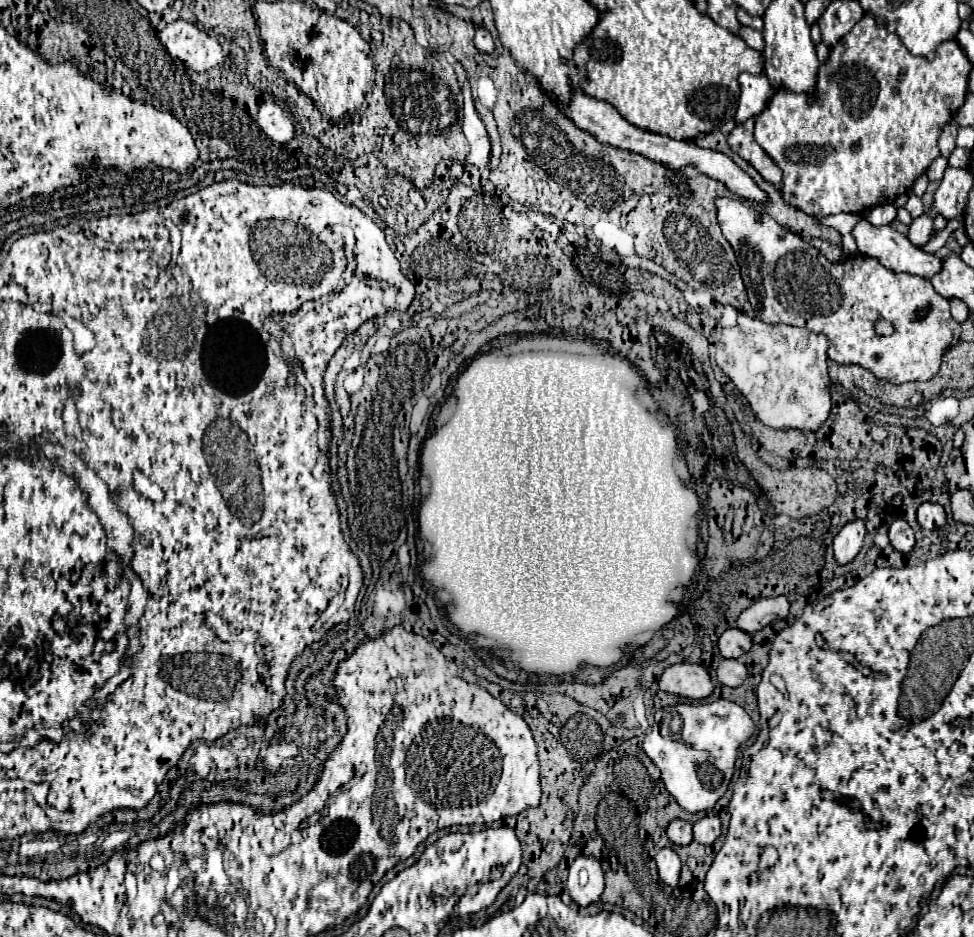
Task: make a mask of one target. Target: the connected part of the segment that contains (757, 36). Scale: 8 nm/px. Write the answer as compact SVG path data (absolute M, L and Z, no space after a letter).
M740 26L740 34L738 34L738 36L744 38L744 42L746 42L750 48L754 48L754 50L762 50L762 48L764 48L764 38L762 38L762 34L760 34L758 30L750 28L750 26Z

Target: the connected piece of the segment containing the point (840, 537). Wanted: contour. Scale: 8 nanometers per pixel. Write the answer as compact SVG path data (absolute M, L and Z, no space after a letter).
M864 520L848 522L836 536L834 536L834 560L844 566L854 560L854 556L860 552L864 542L866 526Z

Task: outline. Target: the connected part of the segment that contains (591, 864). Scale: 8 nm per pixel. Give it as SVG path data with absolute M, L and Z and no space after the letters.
M578 856L570 866L568 892L578 906L590 906L604 892L604 872L596 858Z

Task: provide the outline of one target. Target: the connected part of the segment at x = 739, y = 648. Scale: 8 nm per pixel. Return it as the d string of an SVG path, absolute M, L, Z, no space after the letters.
M728 628L718 640L718 648L724 658L740 658L752 648L752 638L740 628Z

